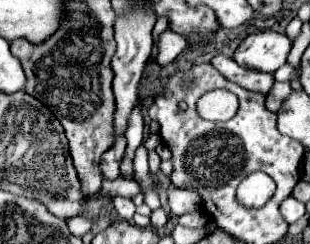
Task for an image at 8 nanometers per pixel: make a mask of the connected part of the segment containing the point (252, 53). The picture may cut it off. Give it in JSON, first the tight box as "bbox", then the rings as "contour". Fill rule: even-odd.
{"bbox":[234,29,292,73],"contour":[[[272,29],[248,35],[234,53],[234,61],[240,67],[274,73],[286,63],[292,41]]]}

